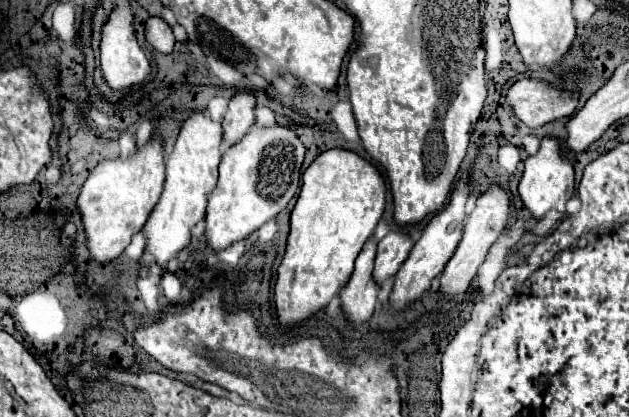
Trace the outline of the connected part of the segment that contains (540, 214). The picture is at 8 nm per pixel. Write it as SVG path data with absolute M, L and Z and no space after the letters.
M550 136L542 140L540 152L530 156L524 162L524 174L518 184L518 194L526 210L536 218L544 218L550 210L558 210L560 214L566 214L566 202L574 196L574 168L568 160L564 160L558 152L558 142Z

